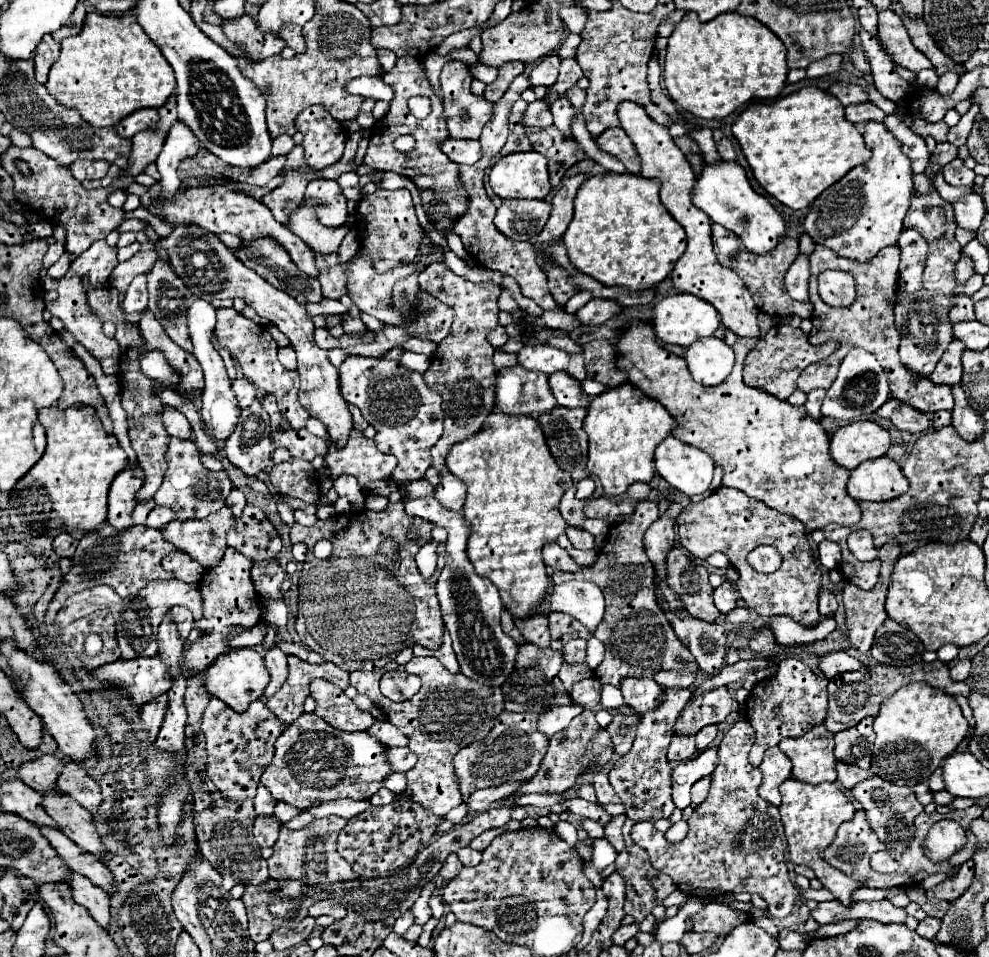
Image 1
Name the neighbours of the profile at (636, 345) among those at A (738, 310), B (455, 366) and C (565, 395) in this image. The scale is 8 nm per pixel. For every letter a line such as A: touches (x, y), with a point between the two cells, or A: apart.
A: touches (742, 336)
B: apart
C: apart

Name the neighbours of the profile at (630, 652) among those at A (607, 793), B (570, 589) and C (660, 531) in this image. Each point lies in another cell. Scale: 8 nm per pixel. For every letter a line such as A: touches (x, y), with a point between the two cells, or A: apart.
A: apart
B: touches (603, 599)
C: touches (646, 553)

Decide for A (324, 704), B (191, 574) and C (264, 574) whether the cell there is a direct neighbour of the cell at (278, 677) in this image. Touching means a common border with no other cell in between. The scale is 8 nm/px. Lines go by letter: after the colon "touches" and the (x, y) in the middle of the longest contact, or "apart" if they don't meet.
A: apart
B: apart
C: apart

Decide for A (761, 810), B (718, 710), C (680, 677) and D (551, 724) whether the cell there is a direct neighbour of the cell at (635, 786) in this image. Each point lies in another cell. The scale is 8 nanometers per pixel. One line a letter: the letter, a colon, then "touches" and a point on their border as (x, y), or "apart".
A: touches (644, 820)
B: touches (679, 716)
C: touches (676, 686)
D: apart

